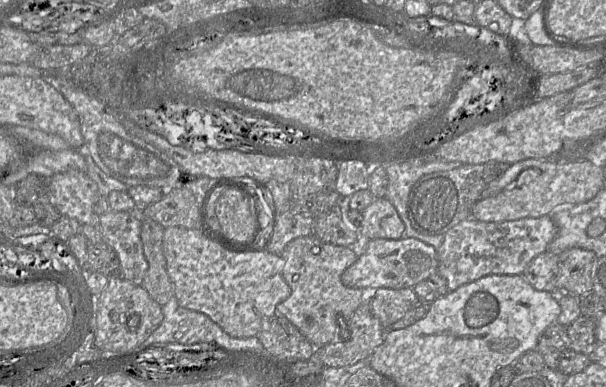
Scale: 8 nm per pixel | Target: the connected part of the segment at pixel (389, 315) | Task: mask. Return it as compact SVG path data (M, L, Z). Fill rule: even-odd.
M379 288L368 294L370 308L384 329L389 329L392 324L402 319L407 311L418 304L413 288Z

